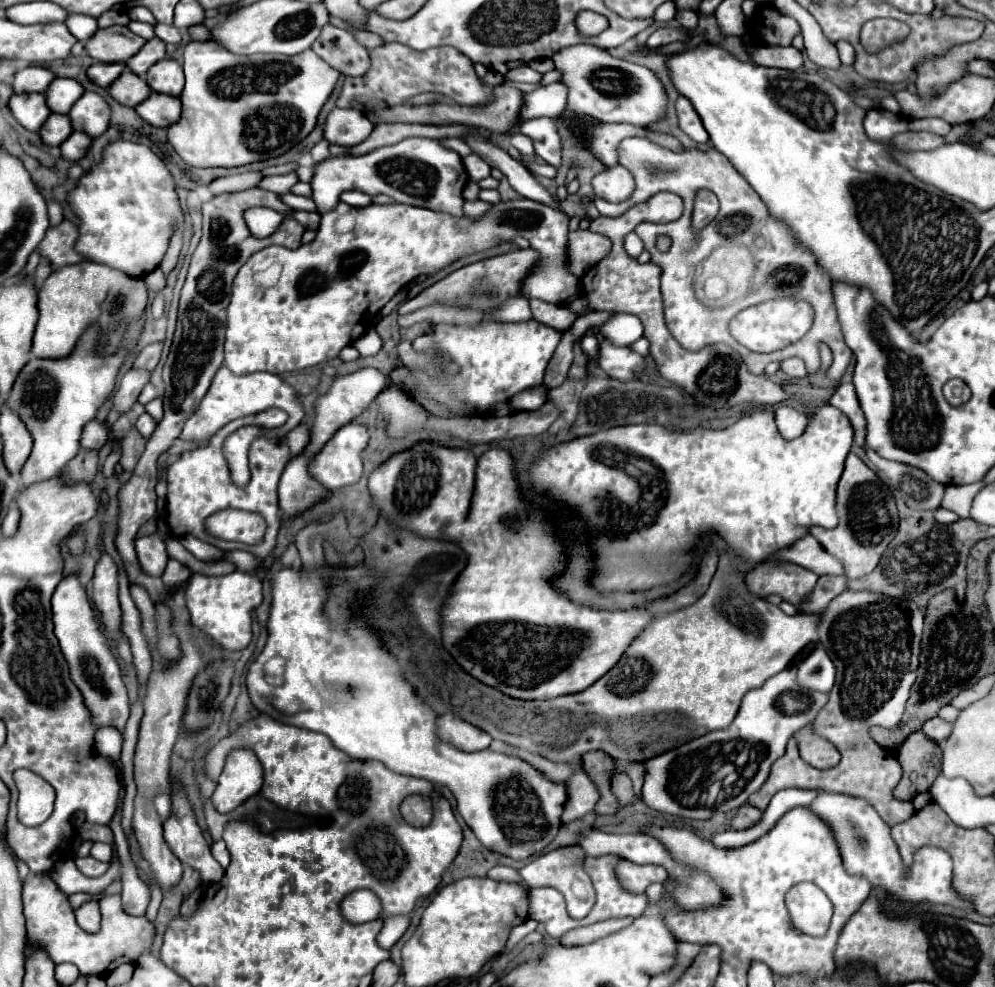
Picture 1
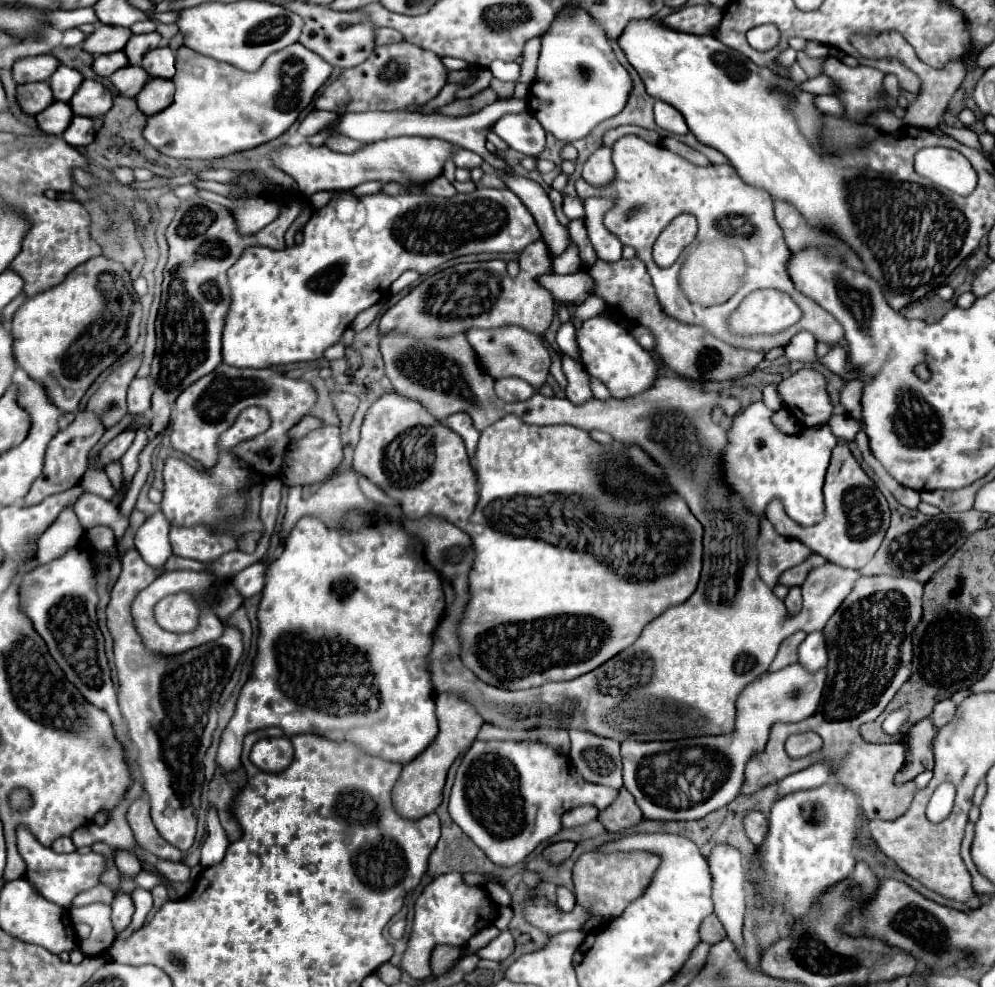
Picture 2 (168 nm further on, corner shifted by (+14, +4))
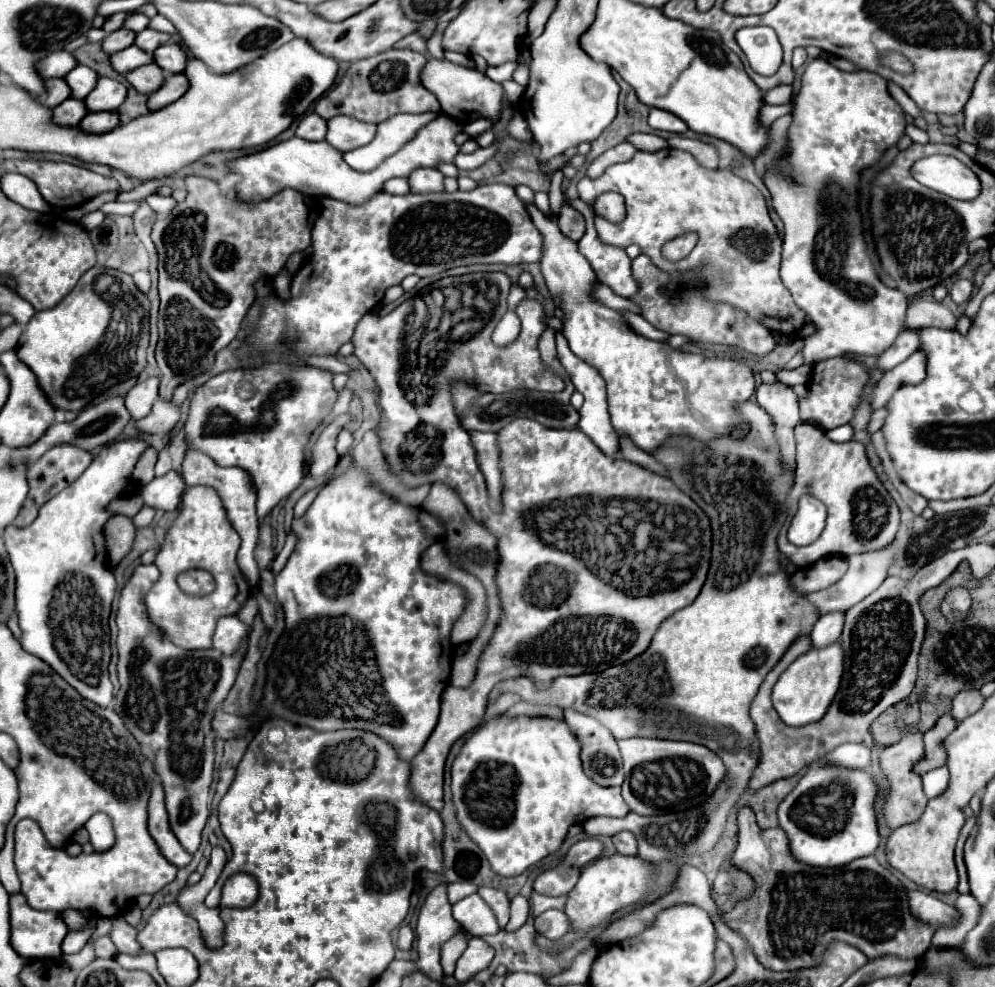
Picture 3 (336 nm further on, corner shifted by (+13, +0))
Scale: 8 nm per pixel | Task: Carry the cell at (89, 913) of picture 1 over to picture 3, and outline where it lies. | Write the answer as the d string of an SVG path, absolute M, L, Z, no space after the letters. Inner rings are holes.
M106 935L106 937L100 937L98 941L96 941L96 957L110 957L110 959L114 959L118 955L118 949L116 949L116 945L110 941L110 937Z

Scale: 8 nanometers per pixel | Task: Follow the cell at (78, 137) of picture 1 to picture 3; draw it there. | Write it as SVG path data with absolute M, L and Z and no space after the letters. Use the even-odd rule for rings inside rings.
M100 111L100 113L88 113L82 123L80 129L88 131L88 133L106 133L114 127L120 125L120 115L118 113L108 113L108 111Z

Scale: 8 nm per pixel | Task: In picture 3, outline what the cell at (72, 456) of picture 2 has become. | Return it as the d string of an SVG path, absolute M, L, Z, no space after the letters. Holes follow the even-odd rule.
M56 445L50 451L46 451L28 469L28 485L30 485L30 491L28 491L28 497L26 497L26 501L24 501L24 505L22 505L18 517L14 519L12 525L14 527L26 527L26 525L30 525L36 519L40 507L46 501L50 501L54 495L58 495L62 489L66 489L72 481L76 481L84 473L84 469L90 465L90 461L92 461L92 455L88 451L84 451L84 449L74 447L74 445Z

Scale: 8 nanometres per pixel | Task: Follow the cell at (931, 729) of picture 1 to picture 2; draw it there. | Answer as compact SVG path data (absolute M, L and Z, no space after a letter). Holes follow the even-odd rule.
M951 699L939 701L935 705L935 709L933 709L933 713L929 715L929 719L933 721L933 727L941 729L945 723L949 723L953 719L953 715L955 715L955 709L957 709L957 705Z

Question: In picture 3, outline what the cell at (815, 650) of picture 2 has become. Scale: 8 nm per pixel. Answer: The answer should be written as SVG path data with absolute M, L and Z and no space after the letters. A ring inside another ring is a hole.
M846 611L842 613L828 613L828 615L822 615L820 621L814 625L814 631L812 631L812 643L818 647L818 645L828 645L828 643L834 643L840 639L842 635L842 621L844 621L844 615Z

